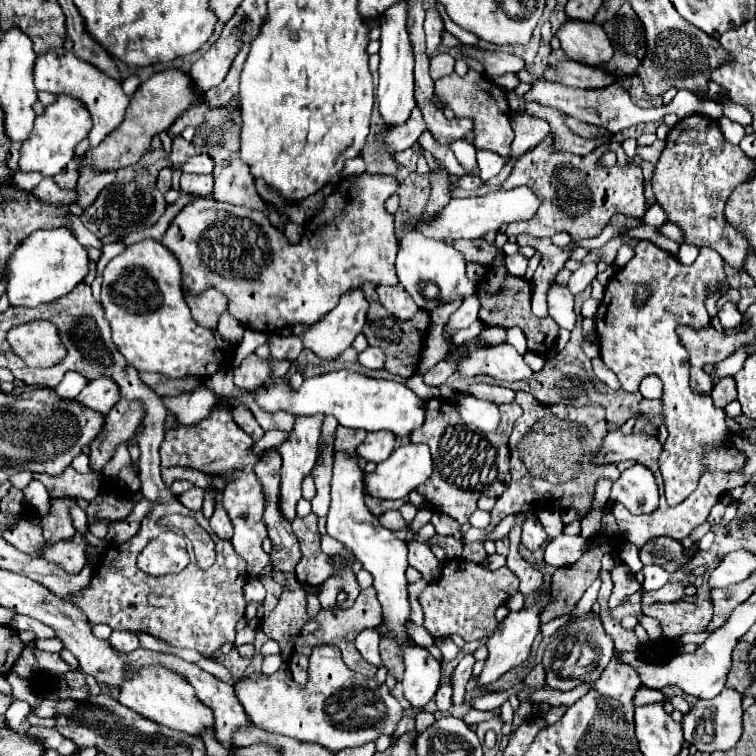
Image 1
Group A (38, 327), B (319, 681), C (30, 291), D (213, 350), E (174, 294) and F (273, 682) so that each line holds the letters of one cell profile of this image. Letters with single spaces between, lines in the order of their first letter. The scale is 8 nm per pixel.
A
B F
C
D E

